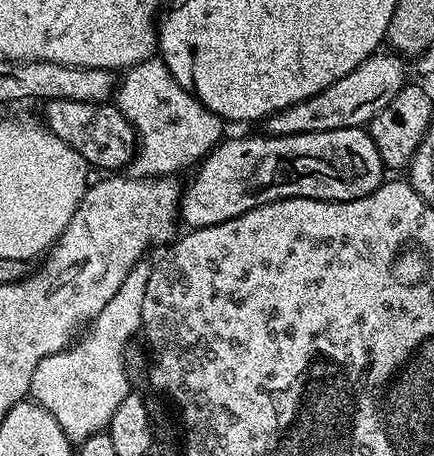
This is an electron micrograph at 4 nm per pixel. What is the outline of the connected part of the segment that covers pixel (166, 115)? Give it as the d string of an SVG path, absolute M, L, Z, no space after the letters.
M153 57L127 68L119 80L114 102L136 127L138 150L130 164L137 179L175 176L183 167L191 168L225 138L225 120L202 105L170 73L164 60Z

